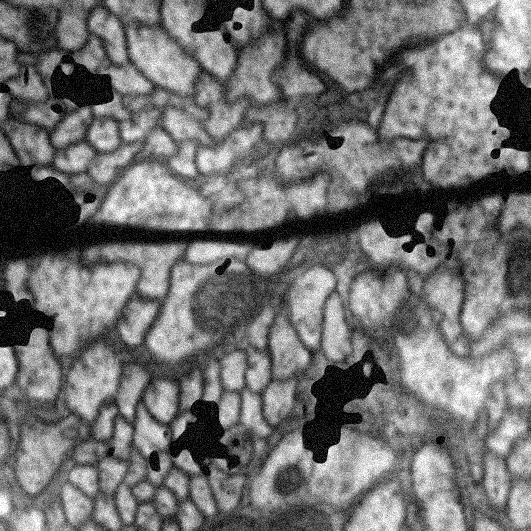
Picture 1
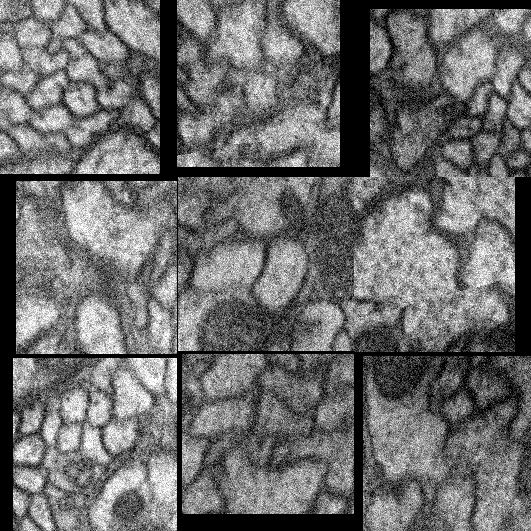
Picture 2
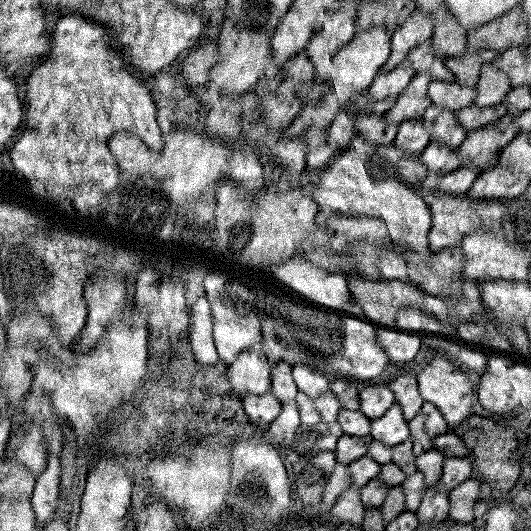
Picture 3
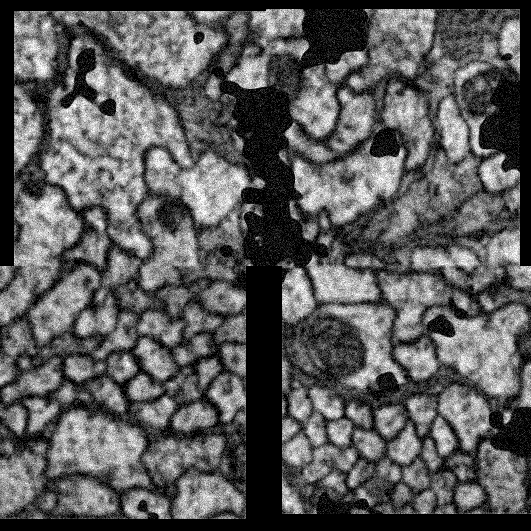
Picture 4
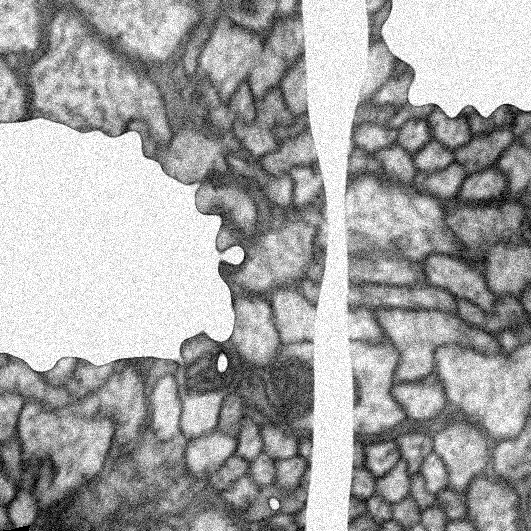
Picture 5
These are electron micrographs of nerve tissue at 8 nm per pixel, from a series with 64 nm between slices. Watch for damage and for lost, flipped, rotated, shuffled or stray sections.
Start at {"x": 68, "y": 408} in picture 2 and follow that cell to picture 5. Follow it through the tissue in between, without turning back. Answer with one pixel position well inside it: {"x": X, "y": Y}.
{"x": 281, "y": 448}

